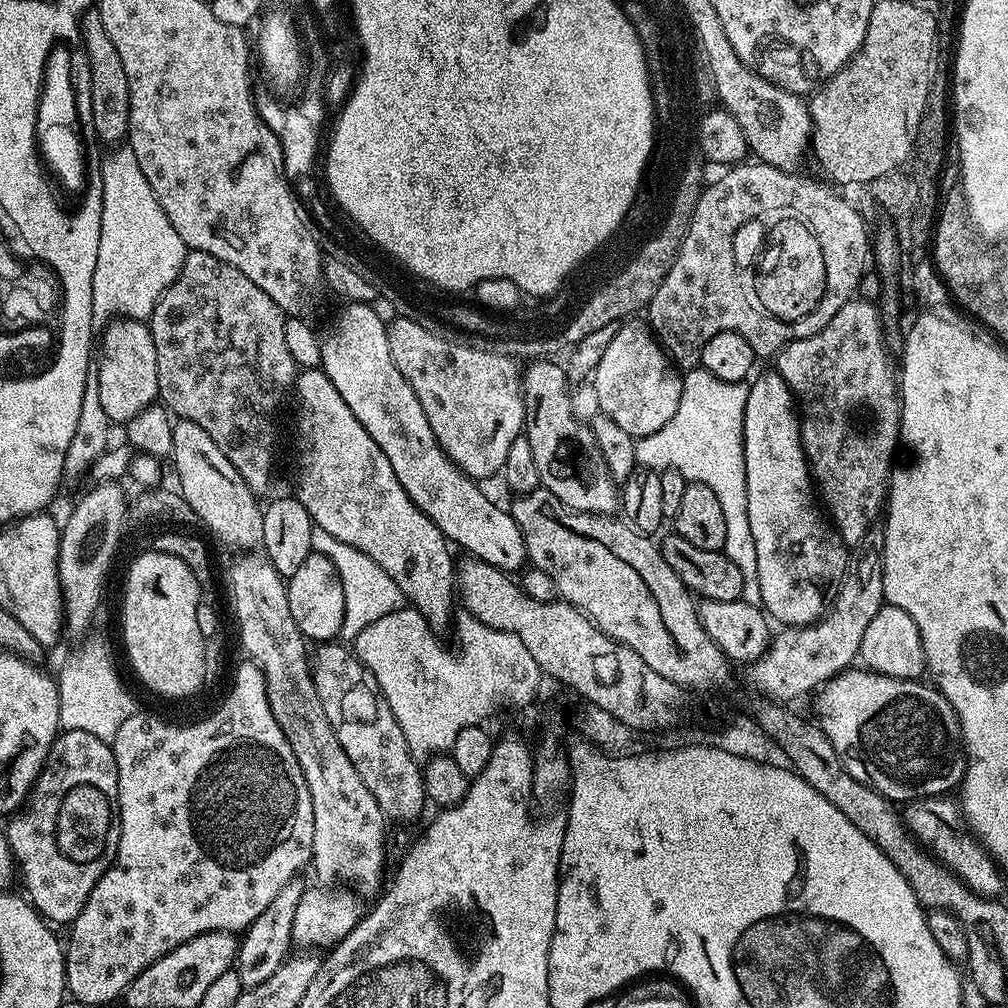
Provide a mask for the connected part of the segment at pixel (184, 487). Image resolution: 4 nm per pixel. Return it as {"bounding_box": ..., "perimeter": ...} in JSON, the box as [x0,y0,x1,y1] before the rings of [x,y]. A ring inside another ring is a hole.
{"bounding_box":[170,419,264,550],"perimeter":[[[177,419],[172,425],[173,448],[170,462],[176,467],[178,492],[194,510],[197,521],[205,524],[222,543],[236,550],[256,550],[262,545],[264,510],[257,493],[242,482],[242,474],[230,466],[230,458],[210,442],[210,434],[198,422]]]}

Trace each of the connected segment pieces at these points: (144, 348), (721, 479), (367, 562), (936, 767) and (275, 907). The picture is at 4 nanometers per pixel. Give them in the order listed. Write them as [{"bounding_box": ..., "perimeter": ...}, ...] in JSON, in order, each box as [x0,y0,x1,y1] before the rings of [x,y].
[{"bounding_box":[94,318,160,426],"perimeter":[[[127,318],[113,319],[103,332],[104,337],[98,340],[100,365],[94,368],[94,375],[98,378],[99,401],[111,423],[124,426],[140,411],[157,403],[160,391],[154,338],[145,321]]]},{"bounding_box":[635,366,753,562],"perimeter":[[[702,366],[683,373],[681,401],[677,412],[660,430],[636,440],[635,463],[641,469],[664,472],[673,468],[689,482],[705,484],[718,494],[726,517],[723,551],[737,562],[753,555],[750,518],[746,506],[746,462],[744,461],[744,411],[749,385],[722,382]]]},{"bounding_box":[312,527,406,641],"perimeter":[[[318,527],[312,529],[312,547],[326,558],[330,558],[330,562],[334,562],[334,566],[339,571],[338,578],[344,579],[346,610],[340,627],[341,641],[355,641],[356,636],[362,634],[366,626],[370,626],[371,620],[386,618],[386,614],[405,607],[406,601],[398,582],[394,582],[394,578],[390,578],[390,574],[386,574],[386,570],[382,570],[382,566],[378,566],[374,558],[362,554],[362,550],[354,550],[354,546],[346,546],[346,542],[338,542],[334,534],[326,534],[326,530]]]},{"bounding_box":[815,666,968,802],"perimeter":[[[853,666],[839,672],[815,693],[818,723],[830,738],[844,768],[858,782],[868,784],[893,802],[911,802],[921,798],[940,798],[957,787],[968,769],[962,747],[960,720],[954,706],[931,683],[883,676],[881,672]]]},{"bounding_box":[234,878,306,989],"perimeter":[[[297,878],[282,886],[282,891],[274,898],[274,902],[270,902],[270,906],[266,906],[266,910],[262,910],[262,914],[258,914],[258,918],[254,918],[254,922],[250,922],[250,926],[239,937],[234,971],[244,989],[262,986],[262,982],[274,975],[274,970],[281,968],[293,951],[294,914],[298,911],[298,902],[302,902],[306,887],[305,881],[302,881],[303,879]]]}]

